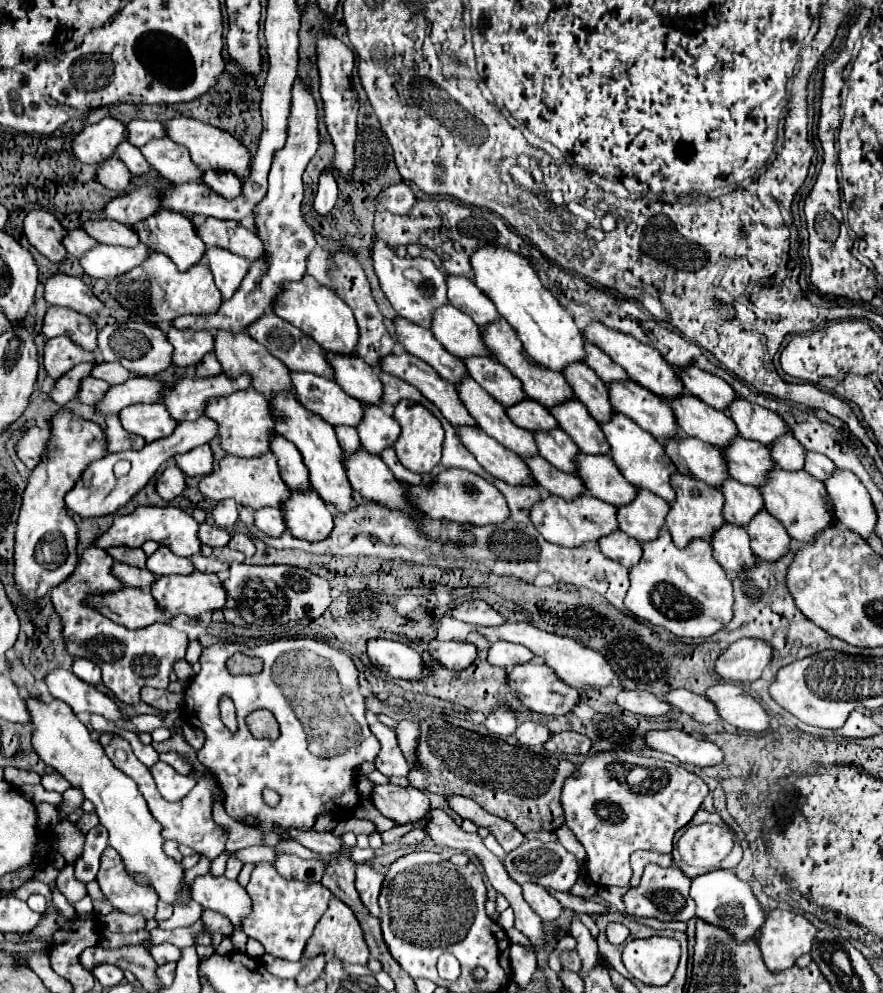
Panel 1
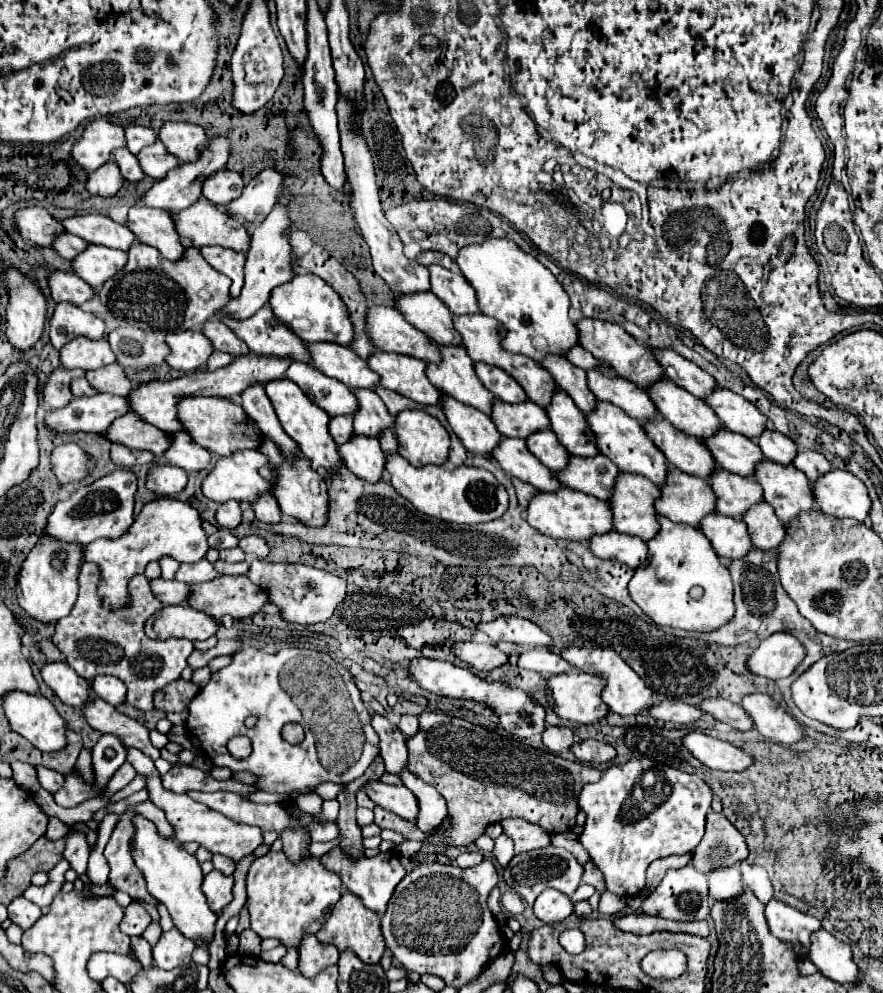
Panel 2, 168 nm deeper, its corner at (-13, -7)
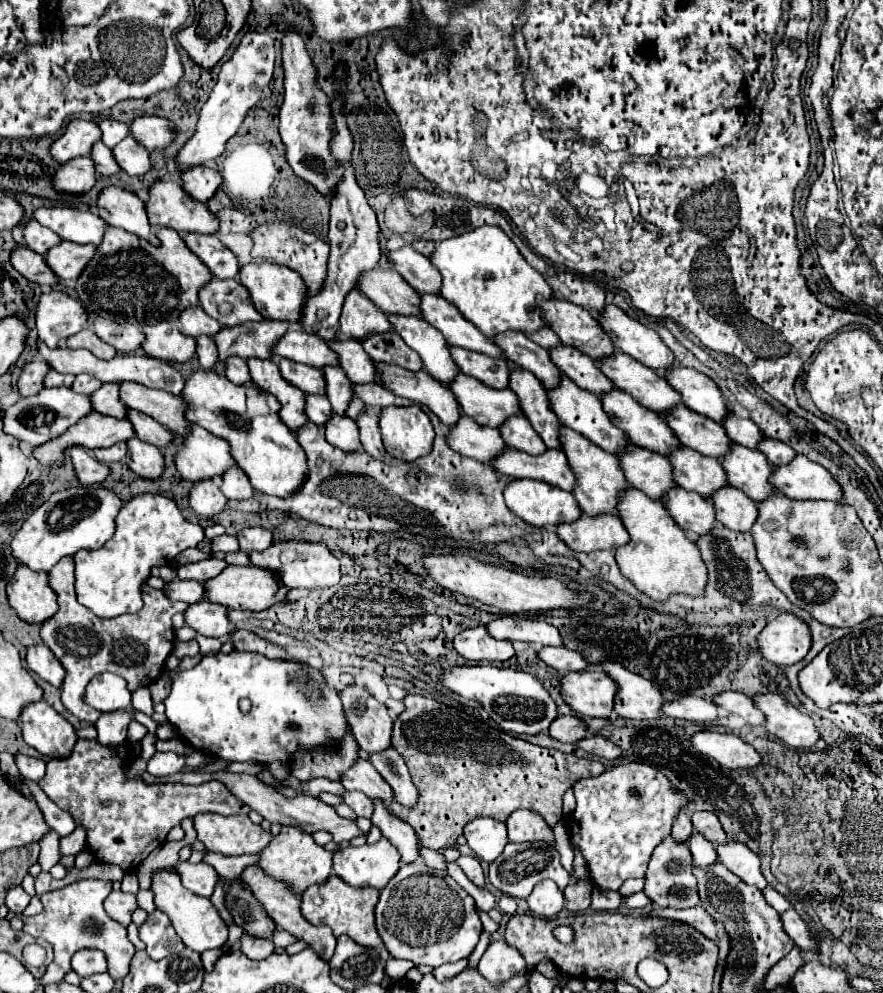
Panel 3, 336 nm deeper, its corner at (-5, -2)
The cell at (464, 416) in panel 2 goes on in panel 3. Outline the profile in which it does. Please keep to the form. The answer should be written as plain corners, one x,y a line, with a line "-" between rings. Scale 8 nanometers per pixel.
377,363
377,369
381,369
381,383
393,391
395,395
407,397
415,403
427,405
445,427
455,427
457,421
461,419
461,407
453,393
441,385
437,379
429,377
425,369
421,371
407,371
395,365
387,363

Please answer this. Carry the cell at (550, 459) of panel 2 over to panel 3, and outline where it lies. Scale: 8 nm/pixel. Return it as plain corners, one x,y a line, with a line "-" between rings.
517,415
517,417
509,417
503,427
499,427
505,443
511,449
517,451
525,451
531,455
541,455
547,451
545,443
541,441
541,437
537,437
537,433
533,433
533,427
529,425
525,415

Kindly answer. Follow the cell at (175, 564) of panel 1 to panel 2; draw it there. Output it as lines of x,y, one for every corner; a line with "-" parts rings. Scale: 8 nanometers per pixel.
205,558
197,564
181,564
179,572
177,572
177,580
179,582
187,582
187,584
201,584
201,582
209,582
213,578
217,578
217,570
213,568
211,562
207,562

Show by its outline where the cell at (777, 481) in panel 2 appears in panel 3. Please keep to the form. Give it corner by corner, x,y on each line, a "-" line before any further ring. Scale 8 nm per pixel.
733,443
733,449
729,451
729,457
725,457
723,467
727,471
729,483
741,491
747,493
753,501
761,503
769,499
771,495
779,493
775,485
771,485
769,477
773,475
773,465
767,461
767,457
761,451
745,449
737,443

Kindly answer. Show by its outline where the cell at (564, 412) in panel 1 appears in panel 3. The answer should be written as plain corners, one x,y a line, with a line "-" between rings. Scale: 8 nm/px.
513,369
509,375
509,389
513,389
519,397
521,411
545,441
549,449
561,449
561,421
555,417
549,395
545,393
545,385
533,373
523,369

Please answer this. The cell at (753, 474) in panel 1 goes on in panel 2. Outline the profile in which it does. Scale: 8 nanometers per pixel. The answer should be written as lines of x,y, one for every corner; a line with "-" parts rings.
721,428
713,438
705,438
703,444
715,458
715,464
739,474
739,476
753,476
755,466
763,460
759,446
741,434
729,432

